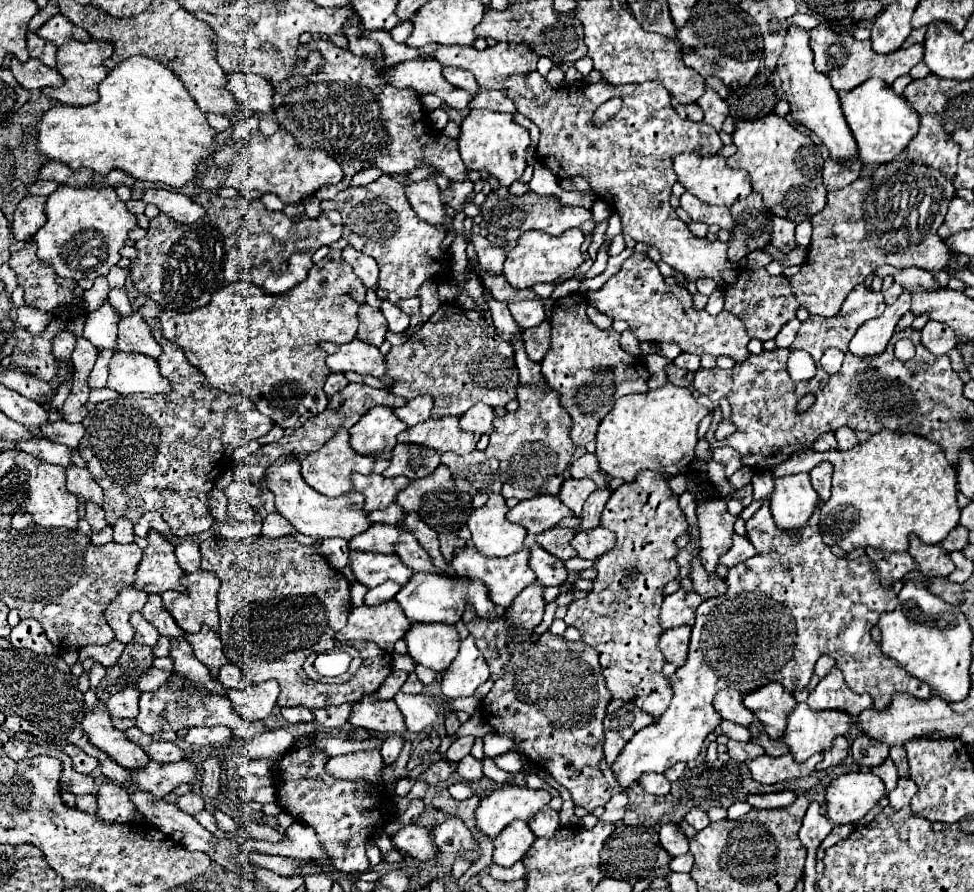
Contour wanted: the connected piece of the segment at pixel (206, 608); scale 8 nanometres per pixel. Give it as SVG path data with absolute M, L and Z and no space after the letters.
M194 571L182 577L182 585L186 587L184 593L178 591L164 591L162 603L182 627L184 633L196 633L202 625L208 625L212 631L218 631L218 589L220 579L208 571Z

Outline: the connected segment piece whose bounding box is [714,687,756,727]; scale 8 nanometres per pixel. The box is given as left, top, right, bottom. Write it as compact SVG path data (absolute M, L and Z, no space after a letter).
M722 689L716 693L716 699L714 699L714 707L716 711L720 713L722 719L728 719L728 721L734 721L738 725L744 725L748 727L756 717L752 715L752 711L748 711L744 705L742 705L742 695L740 691L736 689Z

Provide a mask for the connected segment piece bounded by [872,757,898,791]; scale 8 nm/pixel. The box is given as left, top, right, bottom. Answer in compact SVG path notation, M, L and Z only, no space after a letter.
M890 757L886 759L886 763L882 763L878 767L872 767L872 773L878 775L884 781L886 791L892 791L896 787L896 783L898 783L898 771L896 771L896 765L894 765L894 761Z

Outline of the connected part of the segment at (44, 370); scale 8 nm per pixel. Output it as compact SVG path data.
M54 317L46 331L40 335L32 335L26 329L16 329L16 347L12 353L12 365L20 367L44 381L50 381L56 377L58 367L52 357L52 339L58 331L66 329L68 319L66 317Z

